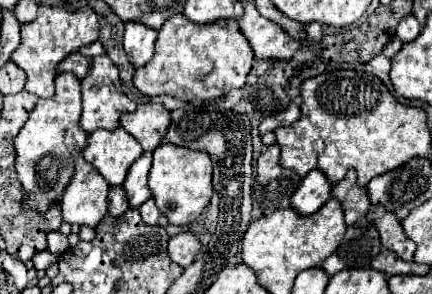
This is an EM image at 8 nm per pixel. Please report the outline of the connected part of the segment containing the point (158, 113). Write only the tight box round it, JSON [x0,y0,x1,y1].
[120,102,170,150]

